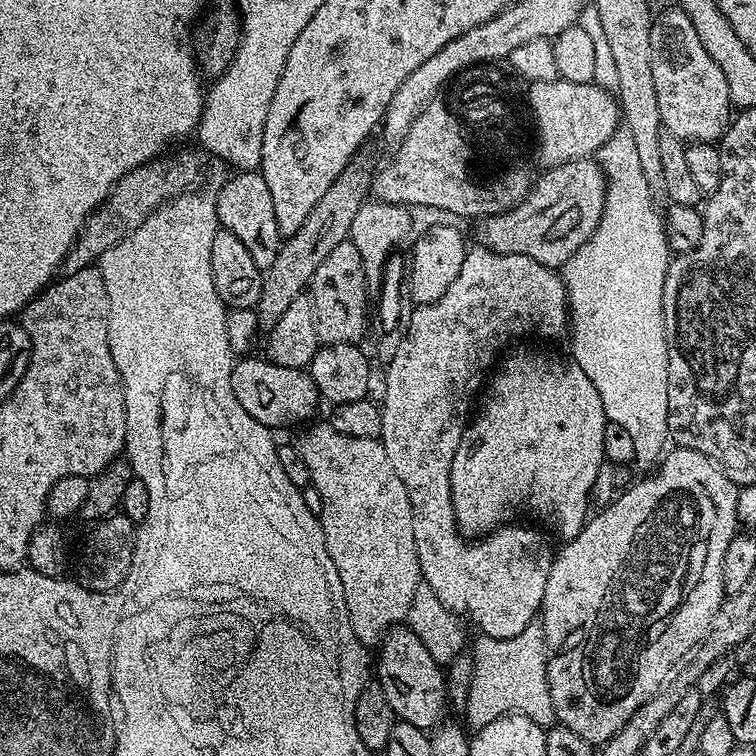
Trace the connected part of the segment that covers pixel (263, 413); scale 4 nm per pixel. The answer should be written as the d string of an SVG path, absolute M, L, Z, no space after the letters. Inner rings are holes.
M241 357L232 365L231 392L238 399L238 404L252 418L273 430L311 421L320 403L311 375L299 368L278 366L266 358L254 357Z

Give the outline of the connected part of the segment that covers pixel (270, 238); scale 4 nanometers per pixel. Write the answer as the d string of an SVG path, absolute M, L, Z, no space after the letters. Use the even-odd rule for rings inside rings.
M237 171L236 176L229 175L216 192L216 209L221 229L246 246L250 258L254 258L254 266L262 270L274 266L274 258L278 258L278 250L282 237L278 230L278 222L274 218L274 198L270 198L270 186L266 186L264 177L259 171Z

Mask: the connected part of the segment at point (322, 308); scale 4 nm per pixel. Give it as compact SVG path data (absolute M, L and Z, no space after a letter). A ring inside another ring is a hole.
M343 240L330 255L322 261L322 266L314 270L310 285L312 309L316 319L316 333L321 345L326 344L360 344L364 331L368 328L368 283L362 270L362 257L352 241Z

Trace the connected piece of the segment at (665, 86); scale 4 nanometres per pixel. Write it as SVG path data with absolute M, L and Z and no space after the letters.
M678 6L664 8L653 15L650 70L654 74L654 91L658 93L658 114L663 131L685 142L707 144L719 141L734 112L726 74L722 74L718 62L706 54L706 46L702 46L694 31L694 22L690 22Z

